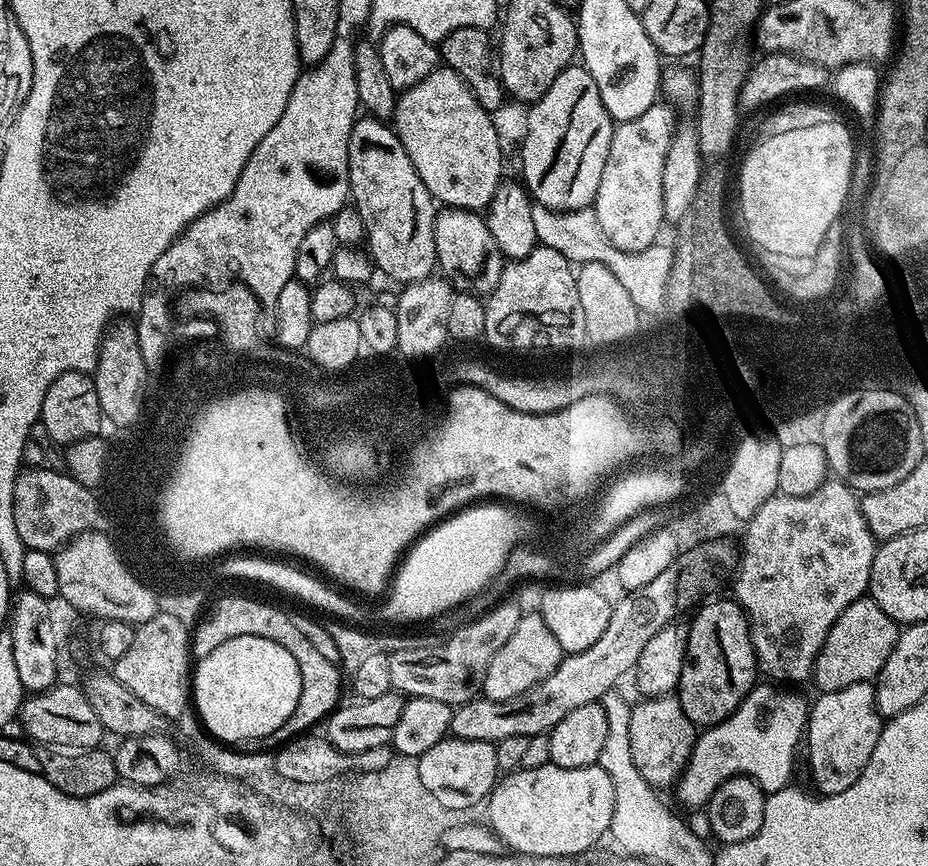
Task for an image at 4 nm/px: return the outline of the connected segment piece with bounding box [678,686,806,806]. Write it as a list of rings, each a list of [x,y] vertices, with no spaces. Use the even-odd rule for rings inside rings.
[[[753,687],[728,719],[721,724],[705,727],[692,745],[688,766],[679,781],[680,800],[692,806],[709,803],[712,789],[729,776],[751,776],[765,793],[779,791],[789,783],[798,742],[802,740],[802,729],[806,724],[806,708],[796,704],[792,696],[783,696],[776,688]]]

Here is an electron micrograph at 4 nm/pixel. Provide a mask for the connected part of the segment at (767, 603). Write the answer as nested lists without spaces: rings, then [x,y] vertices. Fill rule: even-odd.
[[[825,482],[818,490],[814,490],[805,496],[773,495],[771,500],[766,501],[756,513],[747,521],[748,529],[744,532],[744,549],[740,552],[740,573],[736,576],[735,603],[744,609],[748,618],[752,633],[752,646],[756,649],[758,668],[761,673],[769,672],[772,676],[785,676],[788,680],[809,679],[814,668],[814,661],[824,645],[824,638],[832,628],[842,610],[854,600],[859,600],[868,590],[868,570],[872,565],[872,559],[878,547],[871,531],[869,531],[864,516],[859,508],[857,499],[852,498],[853,493],[847,484],[843,482]]]

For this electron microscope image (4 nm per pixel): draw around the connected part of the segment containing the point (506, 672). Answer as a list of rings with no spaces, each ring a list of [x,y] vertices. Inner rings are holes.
[[[528,614],[521,615],[510,638],[506,638],[506,642],[500,647],[498,654],[494,654],[494,658],[489,662],[488,669],[484,671],[482,677],[483,699],[501,706],[508,704],[509,701],[521,699],[525,692],[542,683],[559,666],[562,653],[558,646],[558,638],[554,638],[554,634],[550,634],[550,626],[546,626],[543,616],[539,614],[533,616],[533,620],[531,620]],[[508,656],[512,656],[514,663],[520,664],[520,672],[516,668],[508,668]]]

